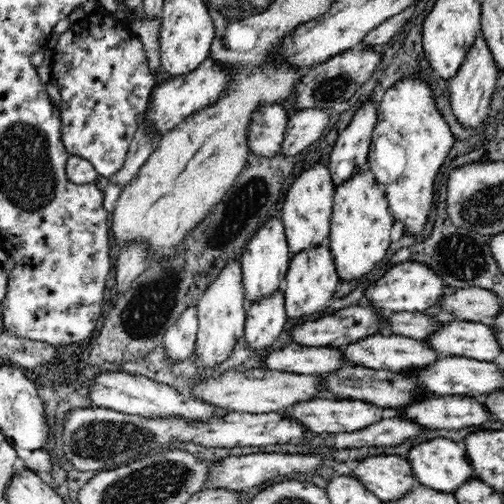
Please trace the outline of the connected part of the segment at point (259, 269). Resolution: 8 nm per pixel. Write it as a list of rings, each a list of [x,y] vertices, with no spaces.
[[[280,216],[278,220],[272,218],[268,220],[256,236],[250,240],[250,244],[244,248],[242,258],[240,258],[240,268],[242,269],[242,291],[244,291],[244,302],[246,306],[253,305],[255,302],[269,297],[276,291],[282,290],[284,280],[289,269],[288,265],[288,243],[286,242],[286,233]]]

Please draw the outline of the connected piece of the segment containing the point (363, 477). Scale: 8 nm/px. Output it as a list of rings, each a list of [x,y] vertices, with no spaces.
[[[392,454],[370,456],[360,461],[353,476],[383,503],[398,500],[419,484],[412,465],[404,458]]]

